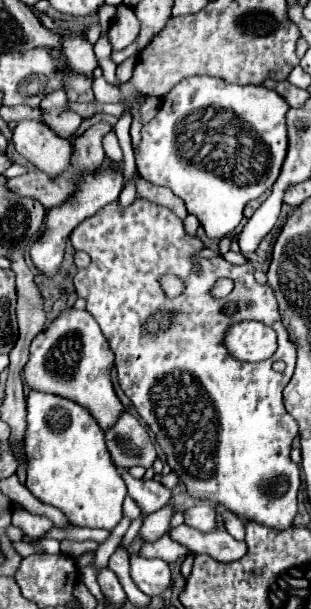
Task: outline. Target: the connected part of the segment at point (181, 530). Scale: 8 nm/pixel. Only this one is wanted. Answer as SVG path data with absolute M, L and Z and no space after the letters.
M220 510L216 514L216 530L214 532L204 534L204 532L192 530L186 524L180 524L170 530L170 538L176 540L178 544L186 546L194 554L208 554L216 560L240 560L240 556L244 556L244 552L246 552L244 542L234 540L228 534Z

